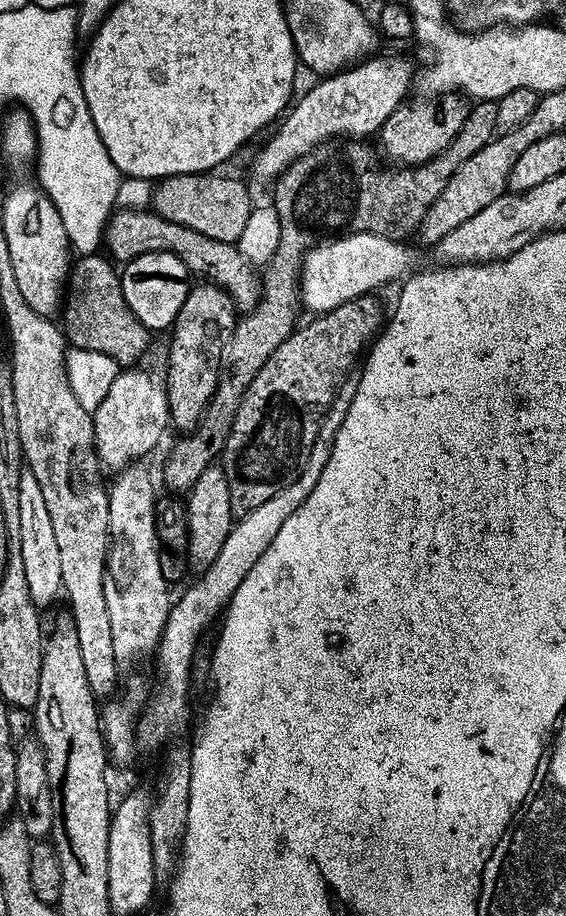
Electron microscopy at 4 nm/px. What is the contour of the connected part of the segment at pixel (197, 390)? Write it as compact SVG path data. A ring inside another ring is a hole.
M211 282L189 287L186 302L170 329L172 345L168 348L168 419L180 434L191 433L204 416L216 385L220 383L220 359L228 339L236 328L238 309L224 289Z

